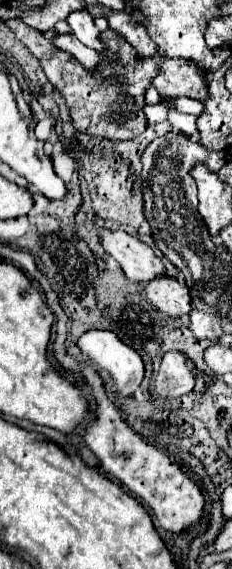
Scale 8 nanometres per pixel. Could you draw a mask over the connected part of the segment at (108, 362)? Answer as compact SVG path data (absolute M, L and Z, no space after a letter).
M108 329L88 331L78 339L78 347L98 369L106 371L118 383L122 395L132 395L140 387L144 377L142 357L124 345L116 333Z

